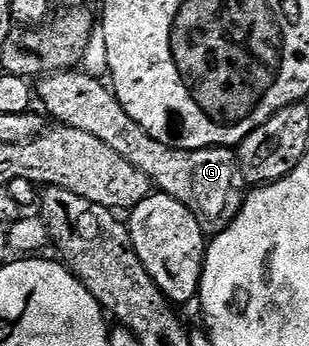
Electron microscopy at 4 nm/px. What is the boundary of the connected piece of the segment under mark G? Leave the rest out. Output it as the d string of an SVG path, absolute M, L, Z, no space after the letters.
M84 70L56 72L53 76L42 76L36 81L35 96L38 101L41 99L40 107L50 117L53 115L57 119L54 121L58 125L83 130L99 138L99 142L107 142L107 146L111 146L115 154L127 158L135 170L143 170L143 174L147 174L147 178L160 191L183 202L183 206L195 214L207 236L220 233L237 216L237 209L241 205L240 197L234 195L236 188L241 190L247 186L245 178L240 175L236 153L228 148L183 150L151 138L151 134L147 134L139 122L130 118L127 110L123 110L112 87L108 83L101 83L105 82Z

